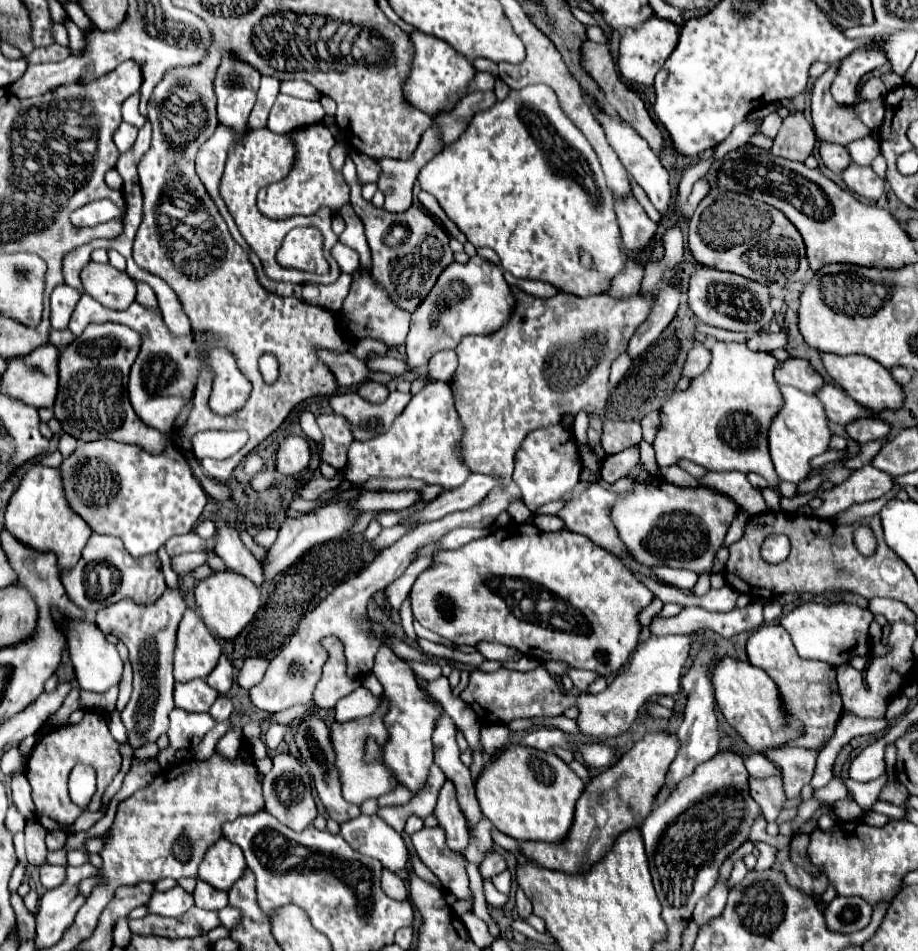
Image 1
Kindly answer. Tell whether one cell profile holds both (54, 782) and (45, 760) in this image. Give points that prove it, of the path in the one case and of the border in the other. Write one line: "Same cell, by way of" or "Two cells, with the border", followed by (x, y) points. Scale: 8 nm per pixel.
Same cell, by way of (54, 770)

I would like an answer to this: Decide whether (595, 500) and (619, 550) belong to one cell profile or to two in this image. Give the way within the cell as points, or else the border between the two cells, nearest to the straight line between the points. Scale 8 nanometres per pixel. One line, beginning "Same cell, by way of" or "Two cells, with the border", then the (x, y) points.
Same cell, by way of (601, 525)

